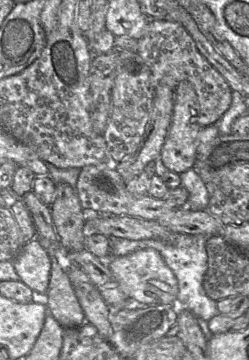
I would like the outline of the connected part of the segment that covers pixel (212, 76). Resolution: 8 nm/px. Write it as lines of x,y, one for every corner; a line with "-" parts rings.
149,18
144,33
138,39
137,53
150,69
154,90
159,84
175,89
183,80
192,84
197,95
197,111
191,119
192,122
201,127
215,124
229,108
232,89
225,78
198,51
195,41
181,23

